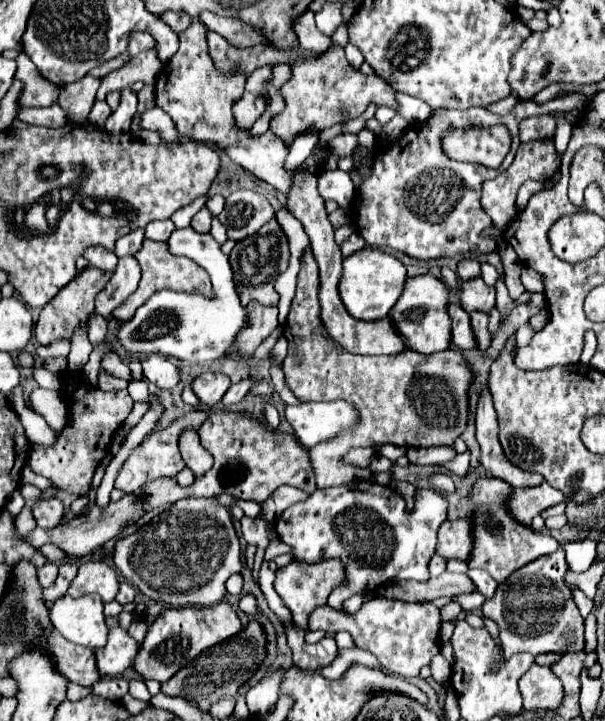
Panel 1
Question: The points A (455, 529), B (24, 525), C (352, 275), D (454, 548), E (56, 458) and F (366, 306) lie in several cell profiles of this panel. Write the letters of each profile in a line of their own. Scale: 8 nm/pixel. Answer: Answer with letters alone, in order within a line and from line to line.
A D
B
C F
E

